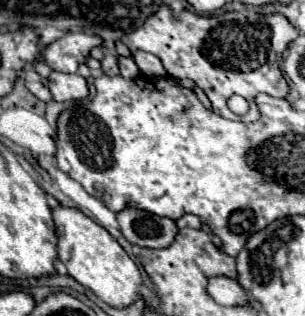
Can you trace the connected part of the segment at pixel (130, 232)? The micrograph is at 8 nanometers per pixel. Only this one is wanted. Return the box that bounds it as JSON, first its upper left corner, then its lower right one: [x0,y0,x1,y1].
[116,208,178,248]

